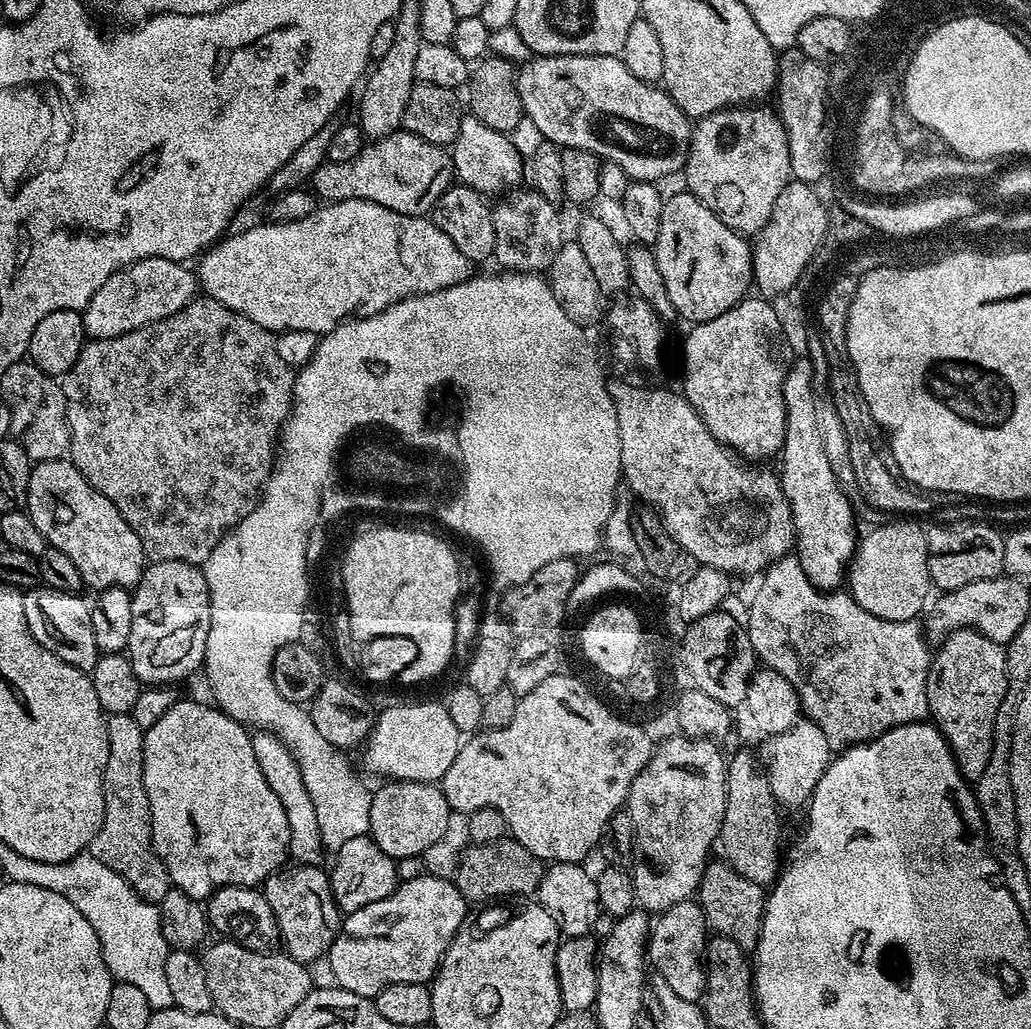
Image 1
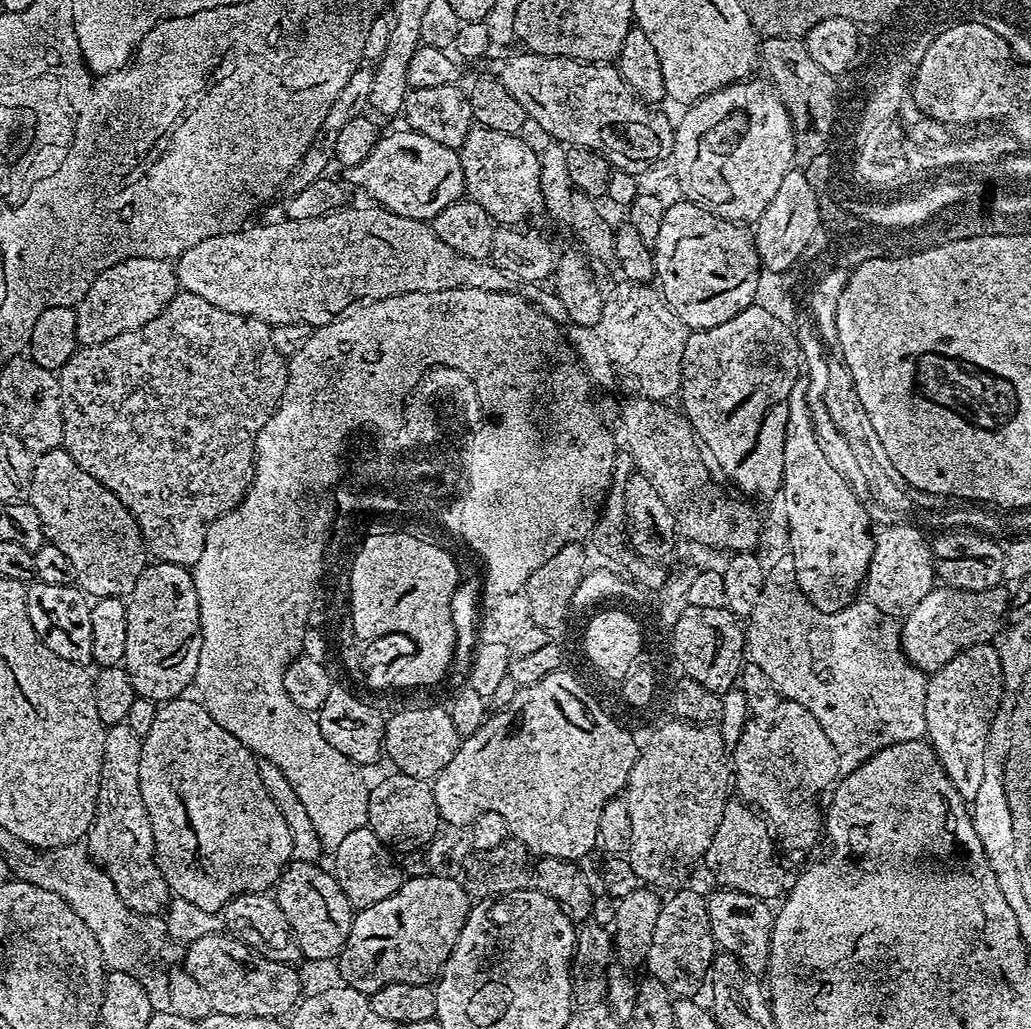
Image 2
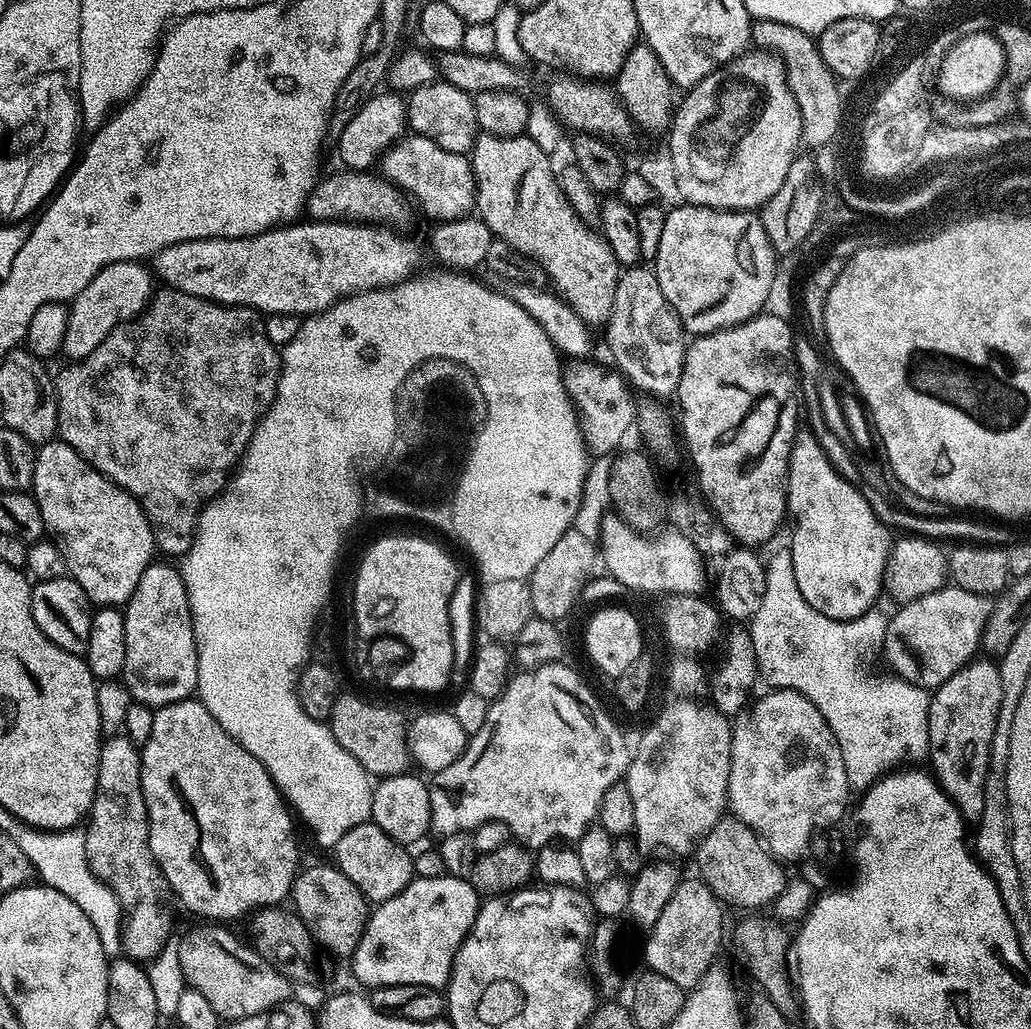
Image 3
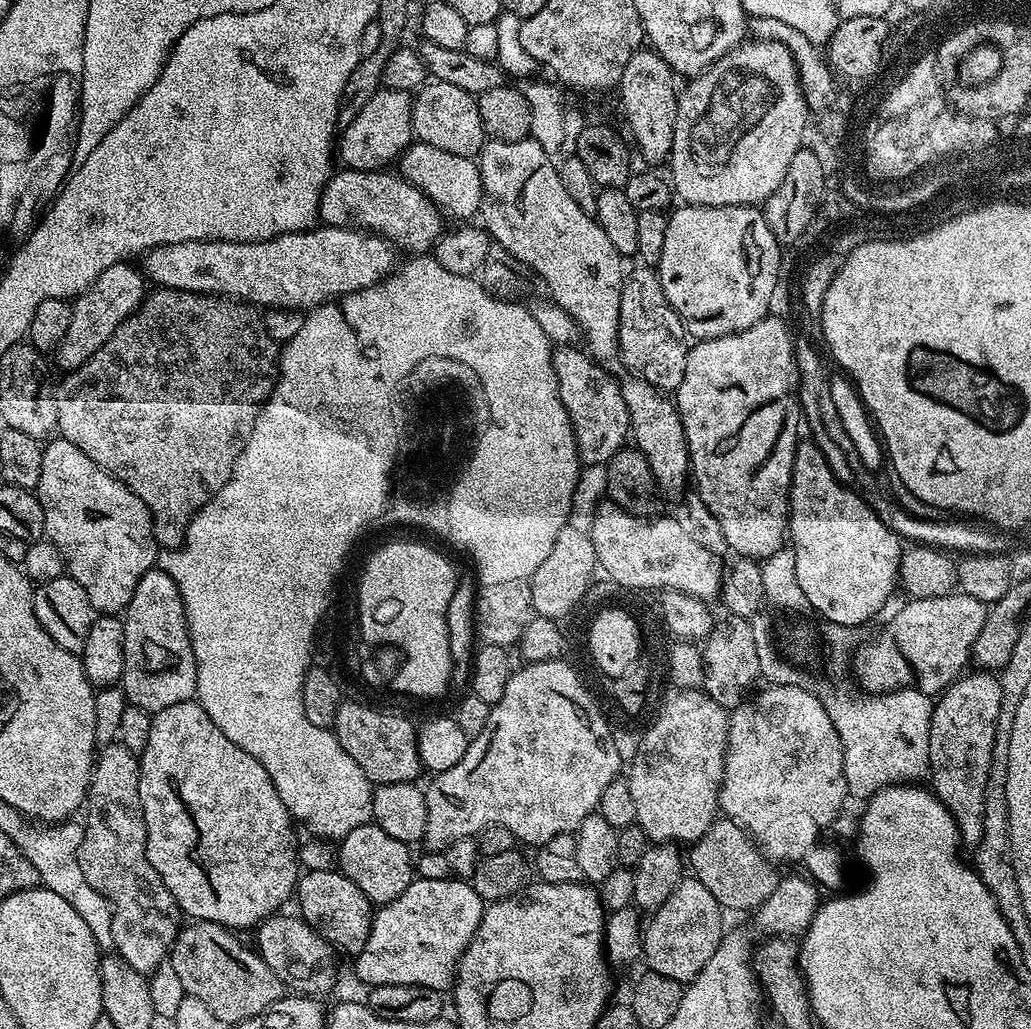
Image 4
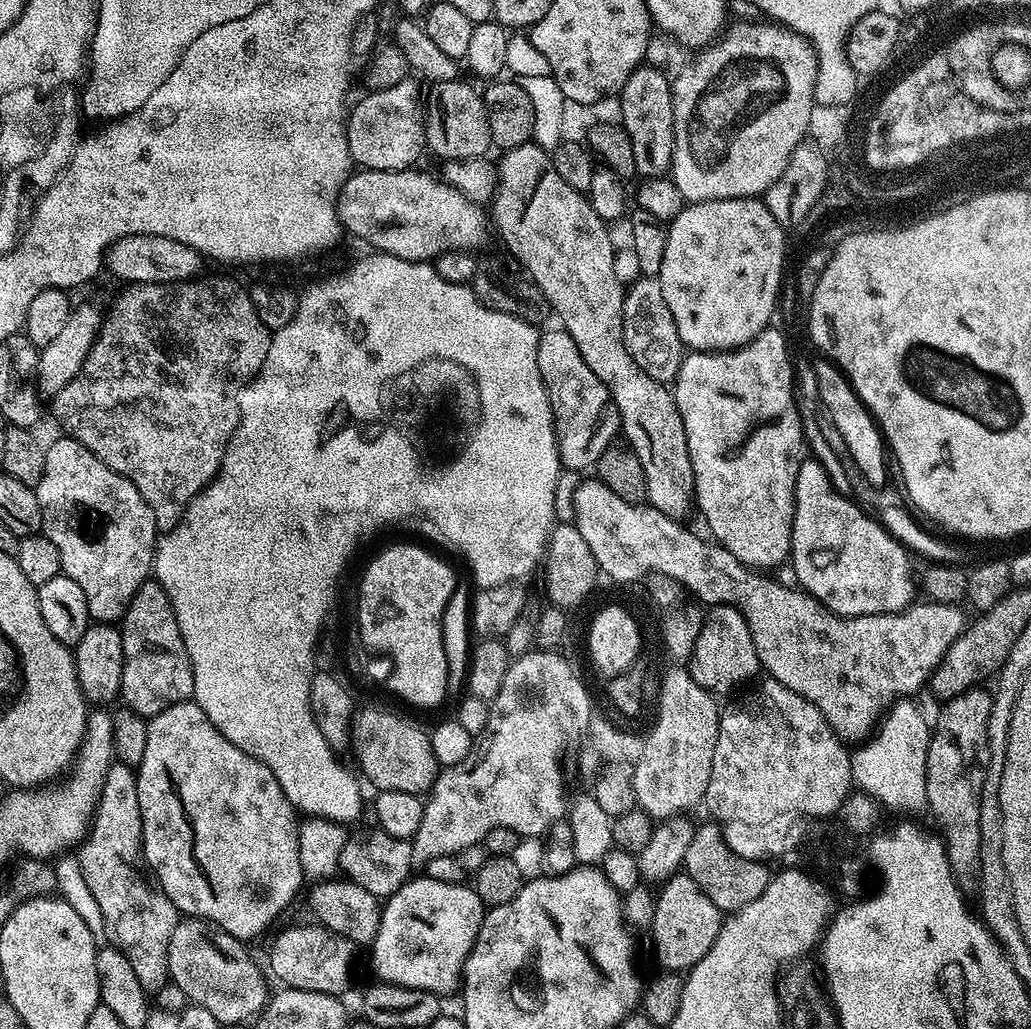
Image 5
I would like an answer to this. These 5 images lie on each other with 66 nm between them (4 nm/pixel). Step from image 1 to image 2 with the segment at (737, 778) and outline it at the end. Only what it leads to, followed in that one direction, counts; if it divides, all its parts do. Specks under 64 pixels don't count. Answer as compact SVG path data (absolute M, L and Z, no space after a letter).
M732 798L722 814L722 822L718 822L718 830L714 830L706 865L716 875L717 885L776 902L785 895L790 884L790 875L784 869L776 848L778 849L778 844L767 819L751 804Z

